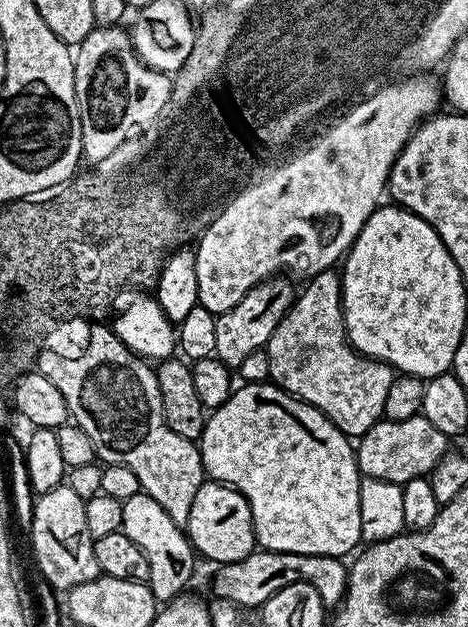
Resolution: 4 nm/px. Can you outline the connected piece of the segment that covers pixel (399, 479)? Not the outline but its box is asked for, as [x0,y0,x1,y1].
[355,413,449,484]

